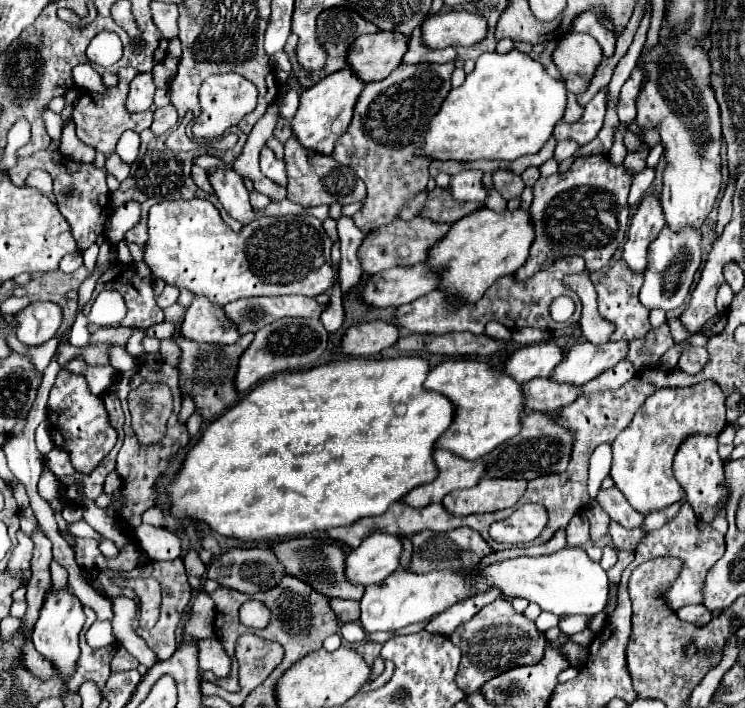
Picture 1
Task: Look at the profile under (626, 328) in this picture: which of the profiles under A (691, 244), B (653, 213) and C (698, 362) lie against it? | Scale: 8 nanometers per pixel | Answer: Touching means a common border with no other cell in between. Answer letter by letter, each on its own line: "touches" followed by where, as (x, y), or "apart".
A: touches (638, 295)
B: touches (630, 267)
C: apart

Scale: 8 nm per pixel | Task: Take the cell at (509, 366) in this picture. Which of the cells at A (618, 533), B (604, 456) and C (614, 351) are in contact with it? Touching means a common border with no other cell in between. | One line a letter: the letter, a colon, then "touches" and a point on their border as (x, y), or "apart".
A: apart
B: apart
C: touches (558, 364)

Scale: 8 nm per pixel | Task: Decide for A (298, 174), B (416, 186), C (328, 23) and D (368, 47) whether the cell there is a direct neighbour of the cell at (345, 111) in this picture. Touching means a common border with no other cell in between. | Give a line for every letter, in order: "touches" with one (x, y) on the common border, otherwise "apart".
A: touches (306, 148)
B: touches (350, 121)
C: touches (324, 77)
D: touches (355, 75)

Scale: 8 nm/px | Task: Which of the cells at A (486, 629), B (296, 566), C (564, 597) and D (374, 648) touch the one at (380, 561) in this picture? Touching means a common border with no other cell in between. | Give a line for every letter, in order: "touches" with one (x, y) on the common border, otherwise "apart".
A: apart
B: touches (349, 579)
C: touches (384, 579)
D: apart

